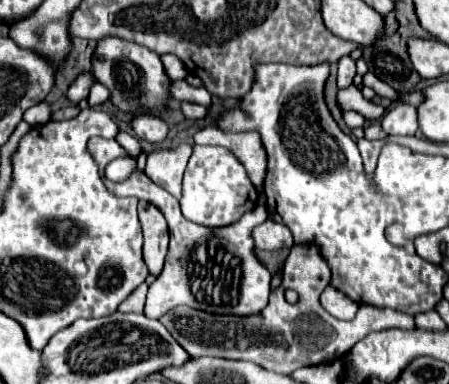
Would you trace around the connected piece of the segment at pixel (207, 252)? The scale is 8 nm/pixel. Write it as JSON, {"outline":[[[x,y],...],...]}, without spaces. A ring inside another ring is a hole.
{"outline":[[[135,170],[129,180],[115,184],[109,182],[107,178],[101,178],[107,186],[107,190],[119,198],[123,196],[135,196],[139,200],[155,204],[167,218],[169,224],[169,234],[171,234],[171,244],[169,244],[169,254],[167,254],[167,264],[161,272],[161,276],[149,286],[147,294],[147,304],[145,304],[145,316],[147,318],[161,318],[165,312],[171,308],[185,304],[193,306],[197,310],[207,310],[211,314],[233,314],[233,316],[251,316],[259,314],[267,302],[269,302],[269,282],[271,274],[267,268],[255,258],[253,254],[253,240],[251,240],[251,228],[267,220],[267,210],[263,204],[257,204],[255,210],[247,212],[239,224],[233,224],[231,228],[203,228],[195,222],[189,222],[183,218],[179,210],[179,202],[153,184],[145,174]],[[201,250],[201,286],[193,288],[191,284],[191,256],[193,252]]]}

